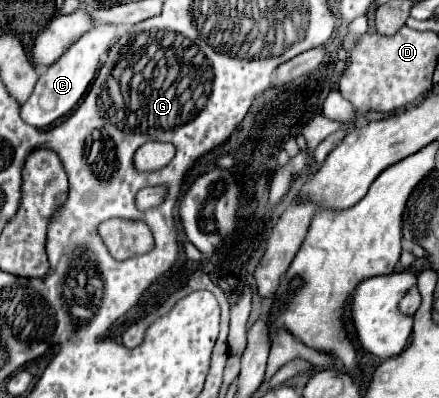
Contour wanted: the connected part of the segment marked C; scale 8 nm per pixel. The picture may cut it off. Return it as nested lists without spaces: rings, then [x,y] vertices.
[[[98,24],[94,30],[84,34],[70,50],[62,54],[58,62],[54,62],[42,72],[32,96],[26,100],[26,104],[22,104],[22,112],[20,112],[22,120],[30,126],[46,128],[54,124],[58,118],[66,116],[86,94],[92,80],[98,76],[98,70],[102,68],[108,54],[106,44],[114,44],[116,40],[118,40],[118,28],[114,24]]]

